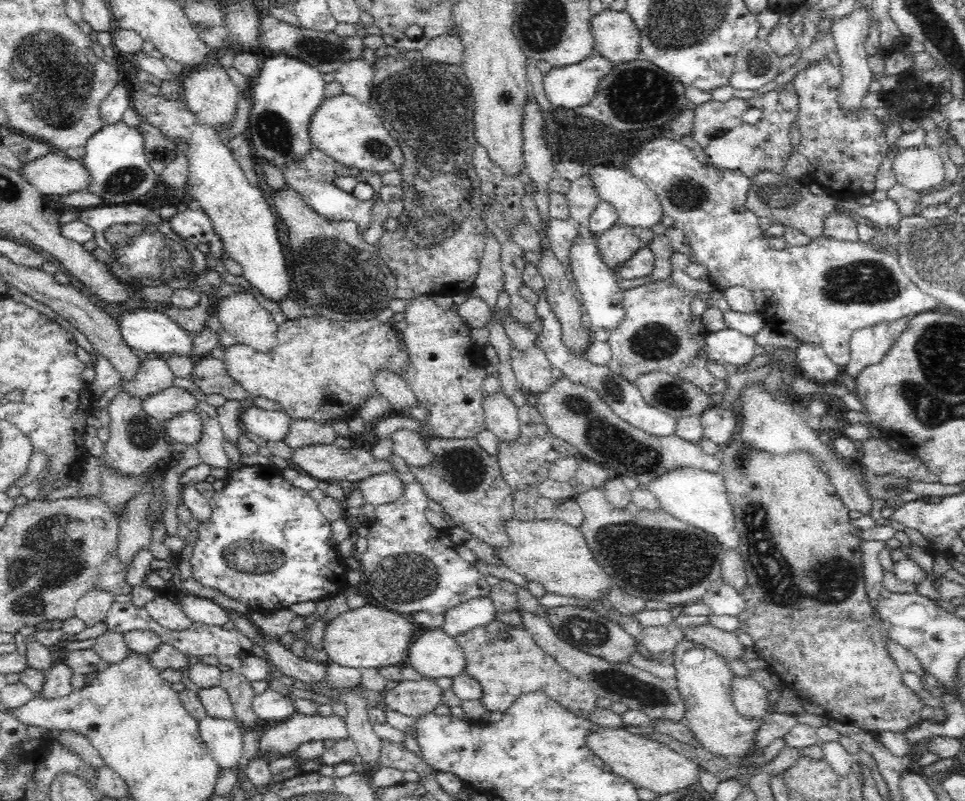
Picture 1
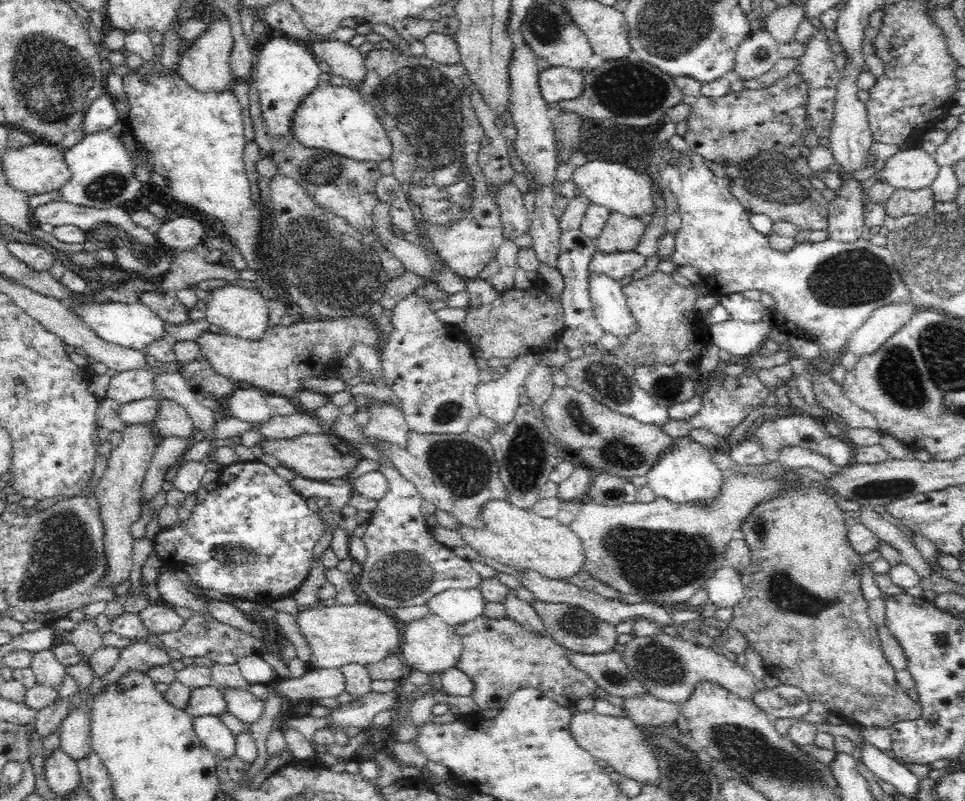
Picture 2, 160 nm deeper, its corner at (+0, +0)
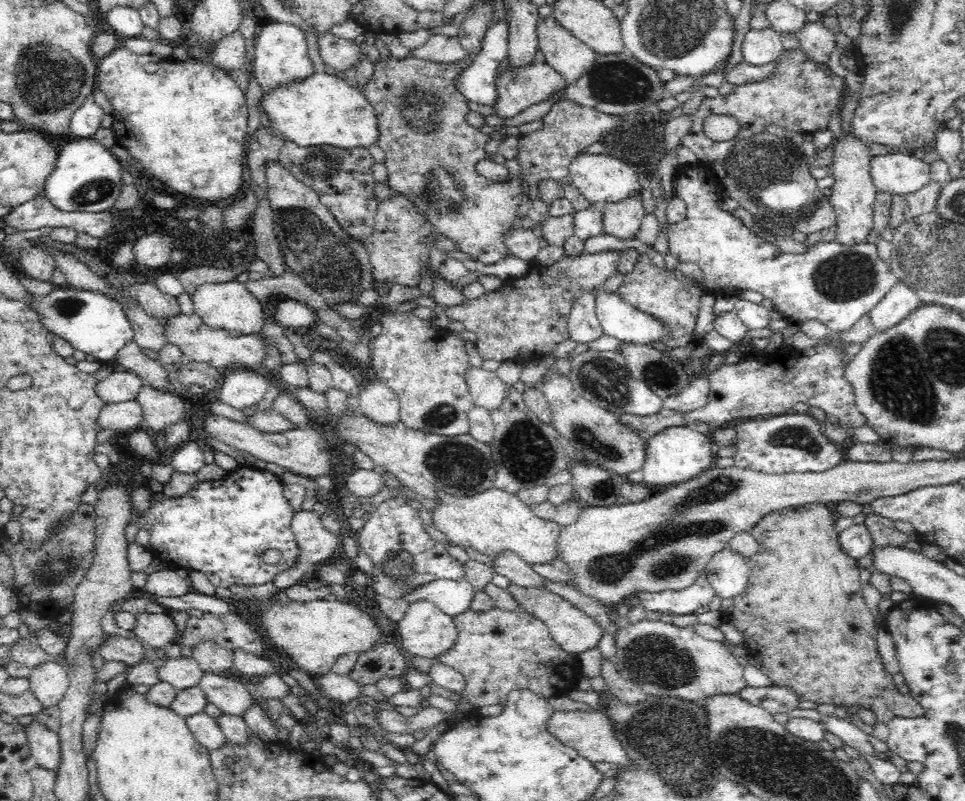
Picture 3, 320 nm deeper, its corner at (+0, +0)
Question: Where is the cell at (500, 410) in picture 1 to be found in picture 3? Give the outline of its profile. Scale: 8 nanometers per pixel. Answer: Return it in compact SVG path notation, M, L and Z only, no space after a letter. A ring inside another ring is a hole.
M470 366L465 379L476 406L489 411L500 408L507 391L507 384L502 382L496 372Z

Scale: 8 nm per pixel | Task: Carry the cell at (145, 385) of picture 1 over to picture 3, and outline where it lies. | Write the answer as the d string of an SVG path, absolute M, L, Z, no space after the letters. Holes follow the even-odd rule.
M110 369L110 375L97 381L95 393L107 404L135 400L142 379L133 372Z

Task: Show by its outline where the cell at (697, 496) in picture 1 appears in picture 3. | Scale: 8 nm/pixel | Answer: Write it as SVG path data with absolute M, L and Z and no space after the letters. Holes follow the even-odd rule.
M688 426L666 428L647 439L643 482L651 489L670 488L688 482L714 466L716 457L710 452L710 439Z

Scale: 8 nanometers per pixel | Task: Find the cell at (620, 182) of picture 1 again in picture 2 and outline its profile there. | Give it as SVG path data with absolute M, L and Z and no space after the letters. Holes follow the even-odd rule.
M592 160L575 169L571 180L578 186L579 192L590 200L590 203L608 208L611 212L624 214L629 218L642 218L644 215L654 216L656 203L652 198L652 186L638 170L624 164L603 160Z

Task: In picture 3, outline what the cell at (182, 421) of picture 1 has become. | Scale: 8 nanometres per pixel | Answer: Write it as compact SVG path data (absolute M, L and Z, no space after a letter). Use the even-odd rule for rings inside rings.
M142 385L135 401L143 410L143 426L156 432L164 432L170 424L186 419L184 397L178 394Z

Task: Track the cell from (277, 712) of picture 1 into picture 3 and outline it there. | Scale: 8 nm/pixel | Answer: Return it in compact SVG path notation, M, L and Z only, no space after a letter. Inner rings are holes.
M204 673L198 687L202 689L206 701L224 713L242 717L254 705L254 698L246 687L236 683L230 676Z

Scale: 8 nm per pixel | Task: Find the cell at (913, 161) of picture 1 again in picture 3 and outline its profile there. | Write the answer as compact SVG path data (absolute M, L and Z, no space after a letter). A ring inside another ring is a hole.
M909 153L874 156L871 180L877 192L894 195L913 194L930 182L930 164Z

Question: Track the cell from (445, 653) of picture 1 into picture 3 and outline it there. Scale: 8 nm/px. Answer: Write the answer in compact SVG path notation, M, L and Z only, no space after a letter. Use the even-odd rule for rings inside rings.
M422 599L409 603L406 616L398 623L398 632L401 640L399 645L408 658L437 659L438 663L440 663L440 656L448 652L450 648L454 648L456 639L458 639L458 630L455 628L453 619L435 604Z

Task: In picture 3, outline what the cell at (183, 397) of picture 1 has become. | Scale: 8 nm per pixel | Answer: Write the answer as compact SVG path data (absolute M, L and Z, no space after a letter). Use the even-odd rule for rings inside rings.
M135 400L128 402L117 402L114 404L107 404L102 408L98 415L98 427L102 429L113 430L116 434L123 433L132 429L139 429L143 426L143 410Z

